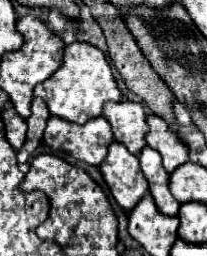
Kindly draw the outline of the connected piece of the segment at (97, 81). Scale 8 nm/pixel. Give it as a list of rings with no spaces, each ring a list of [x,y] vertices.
[[[72,42],[64,48],[62,66],[48,80],[40,82],[34,88],[34,96],[44,98],[52,116],[64,118],[74,124],[86,124],[90,118],[96,118],[102,114],[104,102],[108,100],[118,102],[122,98],[122,92],[114,80],[112,68],[106,62],[106,56],[102,54],[102,50],[98,50],[88,42]]]

